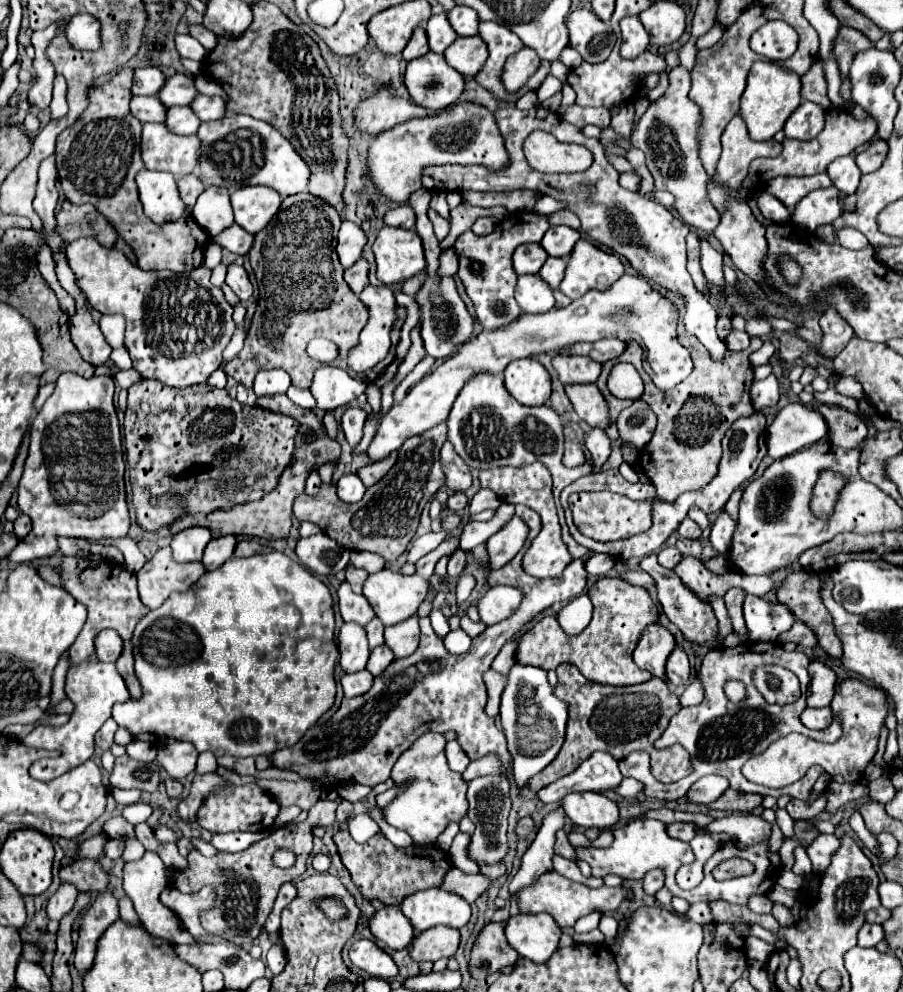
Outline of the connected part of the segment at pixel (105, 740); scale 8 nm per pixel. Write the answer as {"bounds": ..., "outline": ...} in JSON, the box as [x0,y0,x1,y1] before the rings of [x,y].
{"bounds":[96,718,118,750],"outline":[[[108,718],[106,722],[104,722],[104,726],[98,730],[98,734],[96,734],[96,746],[100,746],[102,750],[110,750],[112,748],[112,744],[114,744],[114,734],[116,734],[116,730],[118,730],[118,724],[112,720],[112,718]]]}

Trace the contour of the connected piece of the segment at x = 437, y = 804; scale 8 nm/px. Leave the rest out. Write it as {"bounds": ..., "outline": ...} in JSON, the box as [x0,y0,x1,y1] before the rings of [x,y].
{"bounds":[384,732,466,846],"outline":[[[438,732],[422,734],[412,748],[408,748],[392,768],[392,780],[396,784],[408,782],[408,788],[384,808],[386,822],[398,830],[404,830],[420,846],[436,842],[438,834],[446,828],[448,822],[460,822],[466,816],[466,782],[460,774],[452,772],[444,756],[446,738]]]}

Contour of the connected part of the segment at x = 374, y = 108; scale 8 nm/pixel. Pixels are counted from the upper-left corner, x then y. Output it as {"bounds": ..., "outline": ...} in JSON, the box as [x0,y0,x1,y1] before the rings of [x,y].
{"bounds":[356,88,428,134],"outline":[[[382,88],[372,98],[364,100],[356,110],[356,126],[358,130],[366,130],[370,134],[380,134],[408,118],[426,116],[428,110],[416,106],[408,100],[394,96],[388,88]]]}

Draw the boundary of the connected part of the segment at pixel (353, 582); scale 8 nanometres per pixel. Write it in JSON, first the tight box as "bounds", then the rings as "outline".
{"bounds":[346,566,368,594],"outline":[[[348,566],[348,568],[346,568],[346,580],[350,582],[350,586],[352,586],[352,590],[354,590],[356,594],[362,594],[362,584],[364,584],[366,576],[368,576],[366,570],[358,570],[358,568],[354,568],[354,566]]]}

